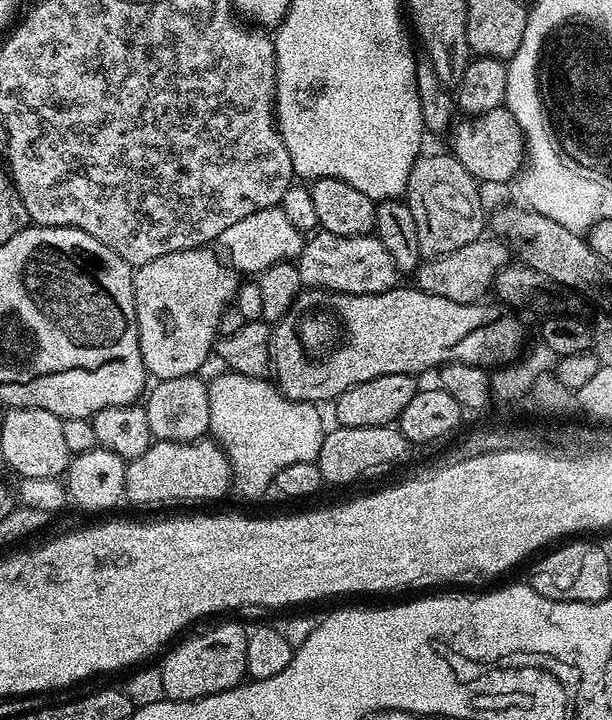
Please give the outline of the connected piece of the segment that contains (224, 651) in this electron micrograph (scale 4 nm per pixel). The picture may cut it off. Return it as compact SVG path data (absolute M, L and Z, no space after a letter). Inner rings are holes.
M216 624L205 632L196 632L193 636L187 636L176 642L181 644L173 643L163 653L164 661L158 664L167 699L197 700L203 696L237 688L245 679L248 632L242 625Z

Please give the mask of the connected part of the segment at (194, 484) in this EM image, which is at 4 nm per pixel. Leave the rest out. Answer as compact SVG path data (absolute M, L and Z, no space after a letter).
M201 438L198 440L156 440L146 450L146 454L138 454L138 458L127 461L124 470L124 500L132 504L172 504L175 500L216 500L219 496L224 496L230 492L232 484L232 467L228 464L228 456L220 445L211 438Z

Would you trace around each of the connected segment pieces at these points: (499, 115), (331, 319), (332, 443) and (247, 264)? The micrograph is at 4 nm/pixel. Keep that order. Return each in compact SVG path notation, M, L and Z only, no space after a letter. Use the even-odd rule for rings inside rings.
M507 106L490 110L473 120L461 119L455 125L450 139L452 139L451 155L456 156L458 162L462 162L462 166L466 166L466 170L470 170L470 174L481 181L489 180L492 184L504 184L512 179L515 181L526 160L524 135Z
M397 286L378 294L327 292L325 288L305 287L290 306L290 310L282 319L275 321L272 328L271 371L274 373L274 376L276 372L276 380L274 379L275 387L280 389L280 393L283 396L291 400L307 400L309 402L328 400L328 402L332 402L335 401L337 396L342 394L342 390L350 390L350 386L358 386L358 382L370 382L370 378L378 378L386 374L421 374L420 372L426 371L427 368L432 368L432 370L439 369L442 364L473 364L483 369L487 369L489 367L488 364L492 364L491 366L507 365L509 362L515 361L525 351L524 324L516 317L519 315L508 314L512 316L504 316L505 309L499 303L484 303L488 302L477 302L475 304L450 302L450 298L438 298L429 292L421 292L415 286L409 286L409 288Z
M383 424L382 426L358 426L341 428L339 426L325 431L324 441L318 450L314 463L322 474L324 484L352 484L363 478L367 472L376 472L379 468L388 468L391 464L400 464L411 452L414 445L400 433L399 427Z
M277 206L257 210L254 214L246 214L242 222L234 222L234 226L222 230L218 248L221 248L219 251L223 253L227 263L235 268L237 273L259 274L283 260L295 261L304 249L305 243L305 233L300 232L298 226L294 226L294 222L290 222L290 218Z

